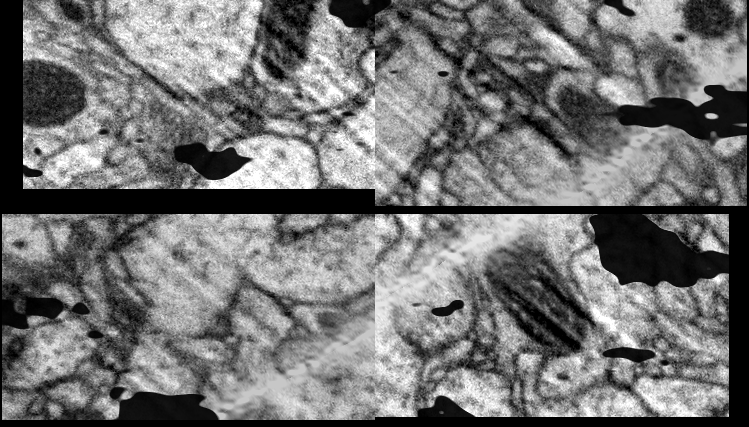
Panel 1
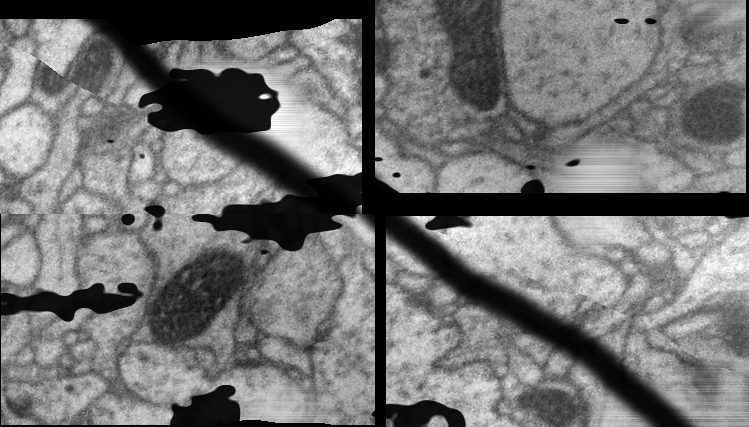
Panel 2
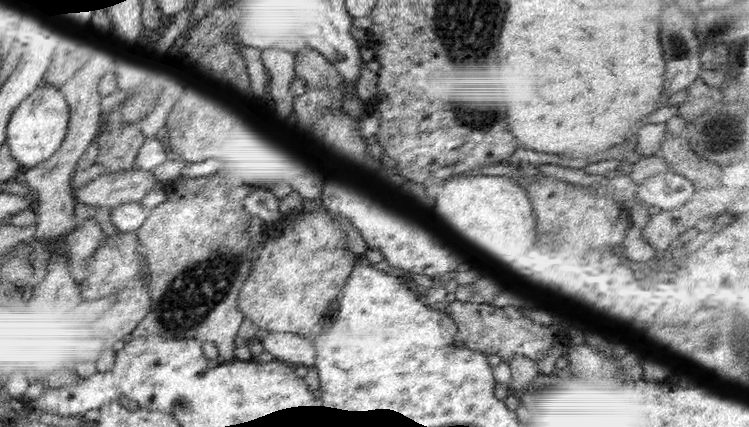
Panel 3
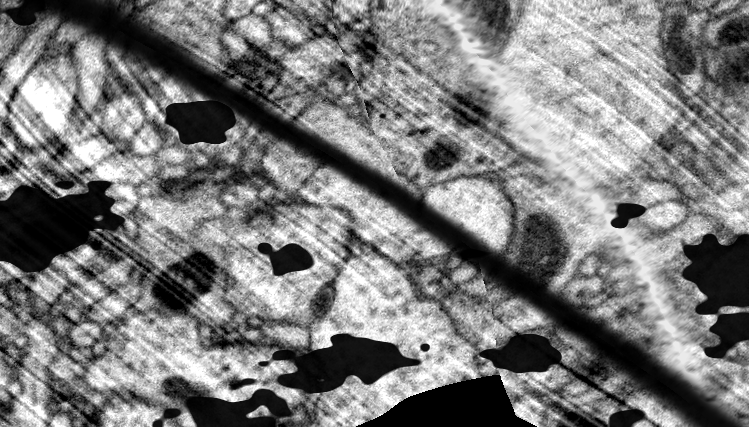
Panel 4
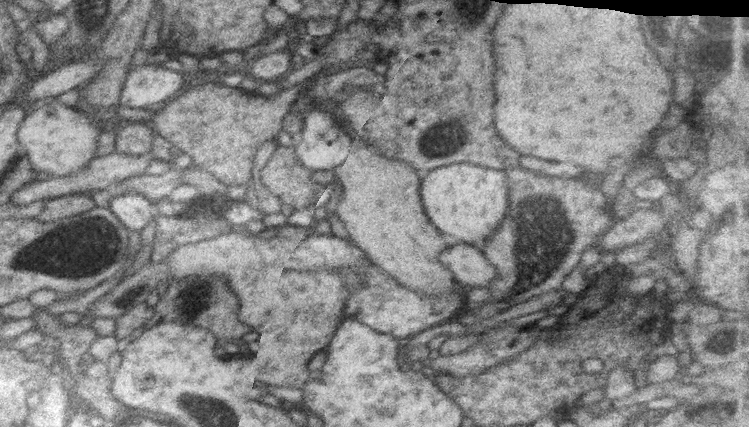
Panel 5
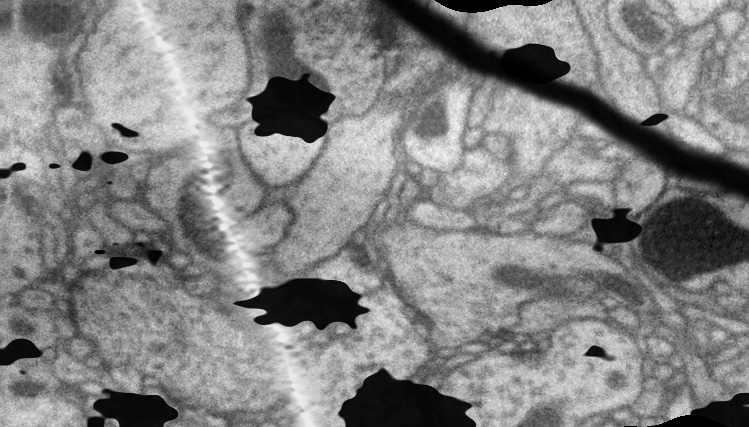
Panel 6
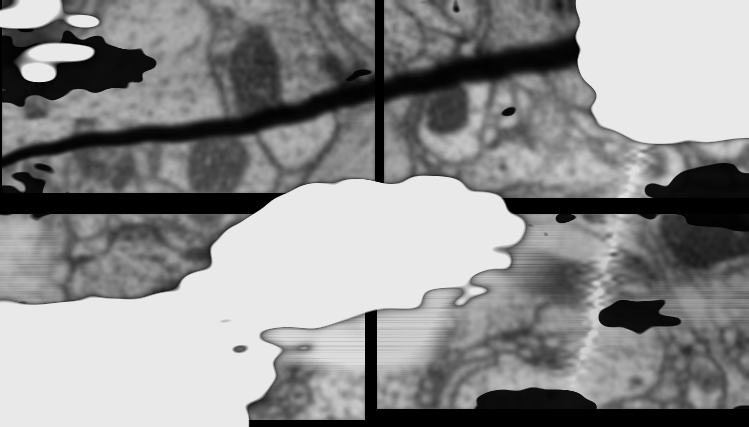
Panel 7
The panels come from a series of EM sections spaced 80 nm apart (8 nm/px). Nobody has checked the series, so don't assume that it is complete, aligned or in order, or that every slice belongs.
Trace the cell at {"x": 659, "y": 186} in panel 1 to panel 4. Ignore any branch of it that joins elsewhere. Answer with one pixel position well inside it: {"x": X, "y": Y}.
{"x": 119, "y": 168}

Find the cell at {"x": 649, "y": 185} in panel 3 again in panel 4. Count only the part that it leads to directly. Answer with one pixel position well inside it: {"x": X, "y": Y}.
{"x": 665, "y": 215}

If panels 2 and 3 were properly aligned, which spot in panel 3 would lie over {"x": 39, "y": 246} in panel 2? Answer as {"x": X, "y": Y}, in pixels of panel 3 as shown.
{"x": 40, "y": 248}

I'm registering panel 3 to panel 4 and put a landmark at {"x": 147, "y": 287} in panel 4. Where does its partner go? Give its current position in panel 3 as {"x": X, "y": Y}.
{"x": 152, "y": 302}

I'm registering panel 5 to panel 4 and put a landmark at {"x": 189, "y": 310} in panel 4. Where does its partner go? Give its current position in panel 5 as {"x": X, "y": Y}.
{"x": 204, "y": 326}

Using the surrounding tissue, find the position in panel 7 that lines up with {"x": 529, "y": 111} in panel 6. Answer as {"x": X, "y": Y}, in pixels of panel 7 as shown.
{"x": 544, "y": 109}

